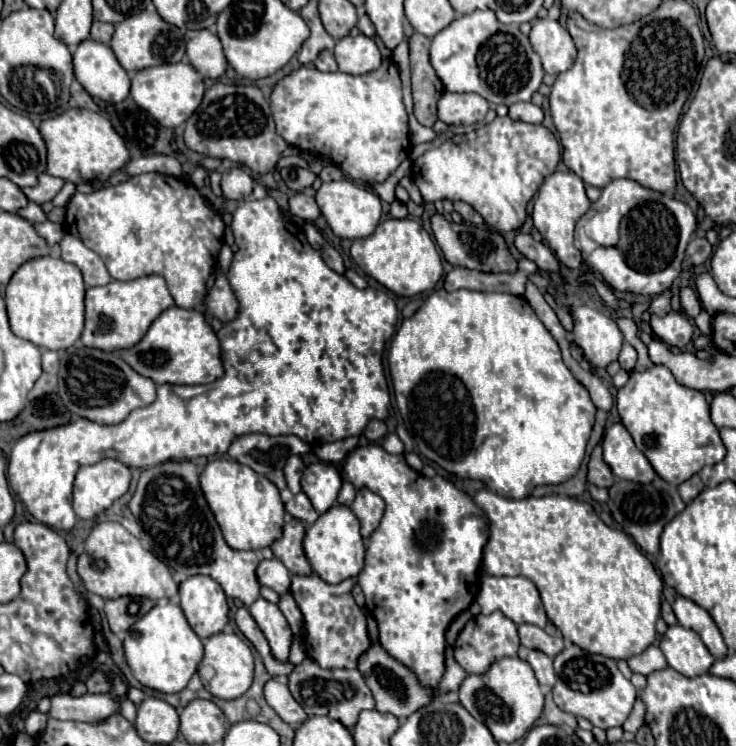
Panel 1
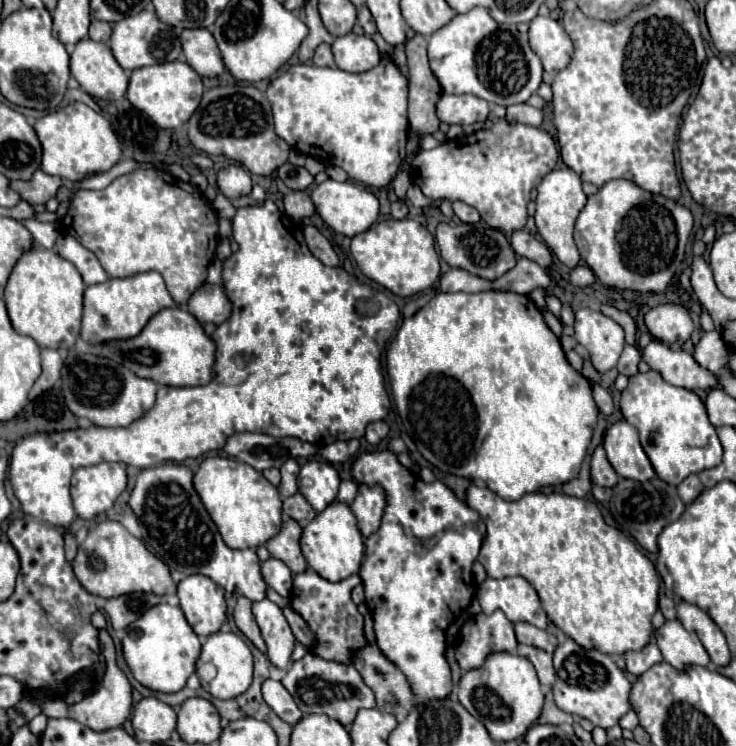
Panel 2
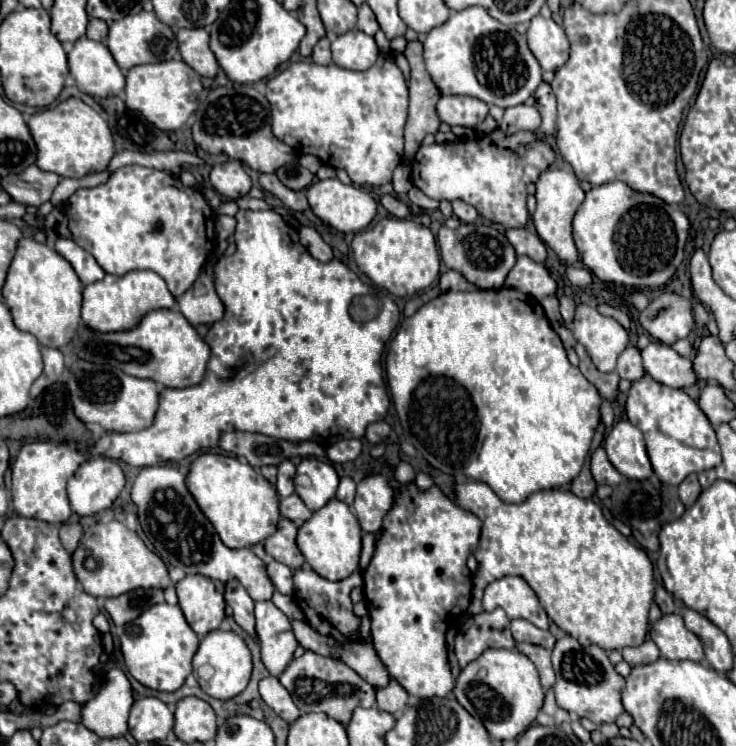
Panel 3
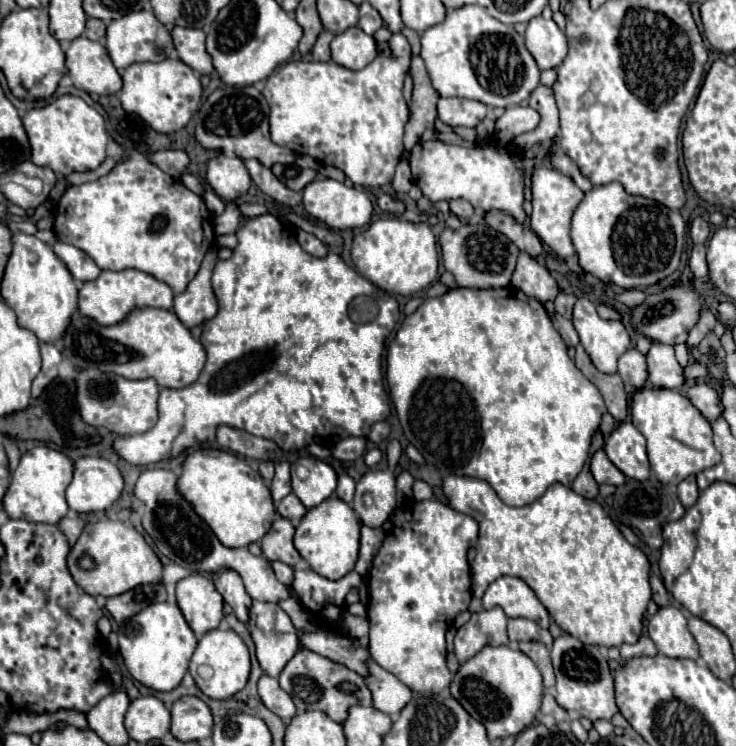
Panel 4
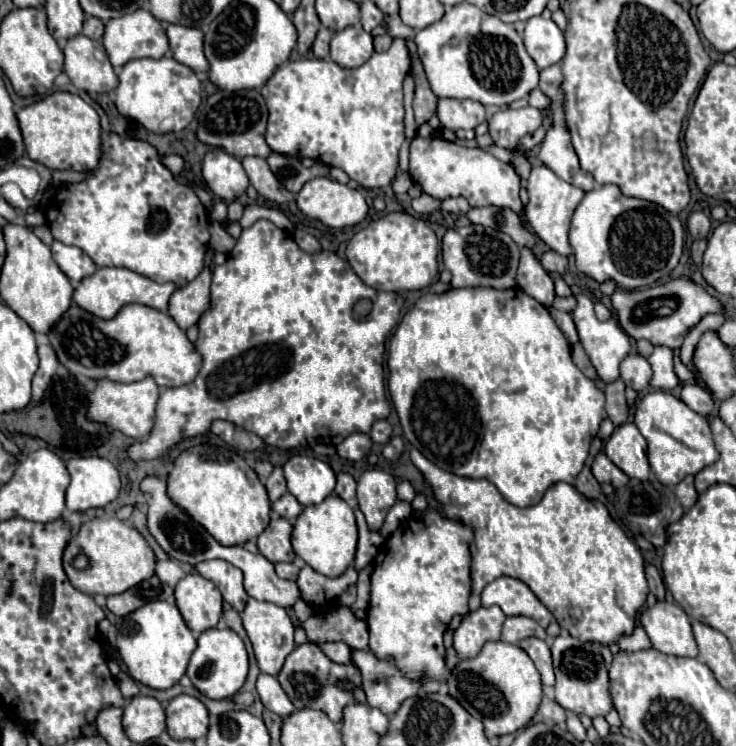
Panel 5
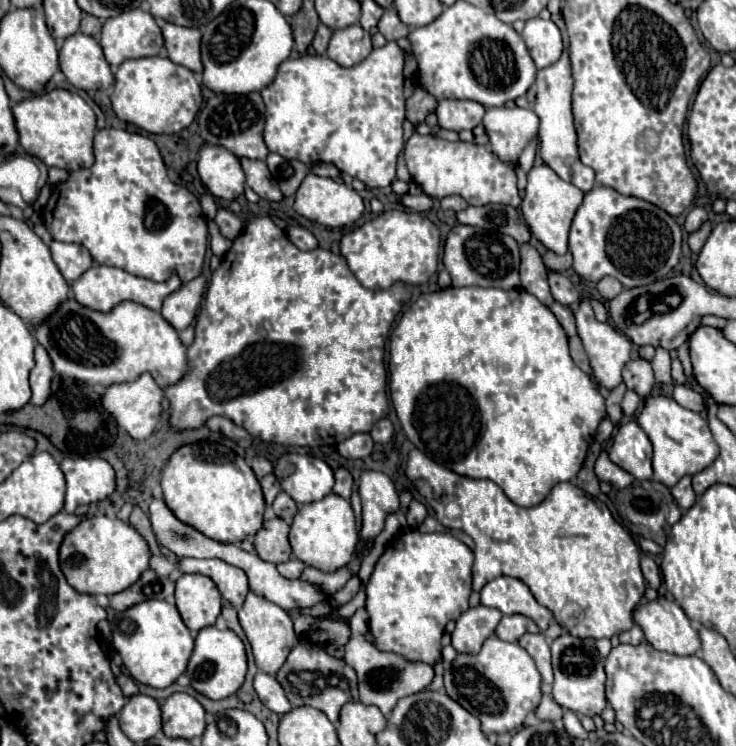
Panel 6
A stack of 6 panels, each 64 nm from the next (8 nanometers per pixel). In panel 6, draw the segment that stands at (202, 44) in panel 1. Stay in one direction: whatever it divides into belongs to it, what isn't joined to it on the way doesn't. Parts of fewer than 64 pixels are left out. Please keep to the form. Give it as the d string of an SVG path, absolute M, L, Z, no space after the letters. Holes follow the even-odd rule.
M164 22L162 36L164 36L164 48L172 62L186 66L192 72L202 72L198 28L184 28L184 26Z

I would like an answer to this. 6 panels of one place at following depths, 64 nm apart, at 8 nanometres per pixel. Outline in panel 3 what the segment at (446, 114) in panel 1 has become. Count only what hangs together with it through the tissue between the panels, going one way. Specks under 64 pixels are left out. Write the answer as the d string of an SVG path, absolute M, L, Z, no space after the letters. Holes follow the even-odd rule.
M442 96L438 100L438 118L450 126L478 126L488 114L488 106L470 96Z

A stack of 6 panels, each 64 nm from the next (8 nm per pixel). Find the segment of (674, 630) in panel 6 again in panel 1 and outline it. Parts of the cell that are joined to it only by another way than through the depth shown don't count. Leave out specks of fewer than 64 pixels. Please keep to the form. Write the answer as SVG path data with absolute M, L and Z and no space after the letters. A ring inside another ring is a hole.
M680 624L668 626L660 638L660 650L668 664L684 676L700 676L710 670L714 656L708 652L704 642L694 630L686 630Z

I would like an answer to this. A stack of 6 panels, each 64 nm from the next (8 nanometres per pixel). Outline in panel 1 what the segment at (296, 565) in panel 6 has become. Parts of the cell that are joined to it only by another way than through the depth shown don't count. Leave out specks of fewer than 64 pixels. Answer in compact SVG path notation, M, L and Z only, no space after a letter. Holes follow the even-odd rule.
M278 558L262 560L256 574L262 586L268 586L278 594L286 594L290 590L290 572Z

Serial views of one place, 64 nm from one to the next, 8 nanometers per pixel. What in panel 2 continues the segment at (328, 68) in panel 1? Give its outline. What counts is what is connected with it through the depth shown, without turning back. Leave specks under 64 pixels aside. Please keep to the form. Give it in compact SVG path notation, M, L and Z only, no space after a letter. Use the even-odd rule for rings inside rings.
M326 42L320 44L320 46L316 48L316 52L314 52L312 62L314 62L316 66L334 66L334 58L332 58L330 44L326 44Z

